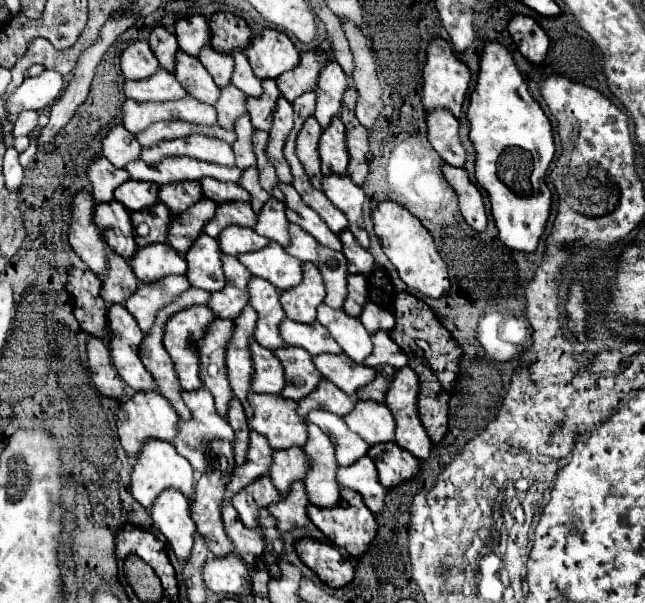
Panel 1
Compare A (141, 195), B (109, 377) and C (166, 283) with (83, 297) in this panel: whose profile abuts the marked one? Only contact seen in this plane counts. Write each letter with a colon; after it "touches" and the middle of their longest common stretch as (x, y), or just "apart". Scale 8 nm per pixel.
A: apart
B: touches (98, 337)
C: apart

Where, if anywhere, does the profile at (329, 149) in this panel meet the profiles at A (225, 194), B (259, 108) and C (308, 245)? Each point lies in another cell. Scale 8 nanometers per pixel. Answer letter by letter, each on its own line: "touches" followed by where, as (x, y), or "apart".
A: apart
B: apart
C: apart

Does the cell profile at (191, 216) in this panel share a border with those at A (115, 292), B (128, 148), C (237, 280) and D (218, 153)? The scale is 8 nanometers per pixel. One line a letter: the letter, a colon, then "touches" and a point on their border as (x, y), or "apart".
A: apart
B: apart
C: apart
D: apart

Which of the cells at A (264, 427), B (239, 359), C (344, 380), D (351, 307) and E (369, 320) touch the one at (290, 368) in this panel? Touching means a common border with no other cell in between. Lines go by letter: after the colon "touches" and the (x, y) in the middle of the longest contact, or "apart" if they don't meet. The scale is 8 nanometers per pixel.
A: touches (287, 398)
B: apart
C: touches (316, 367)
D: apart
E: apart

